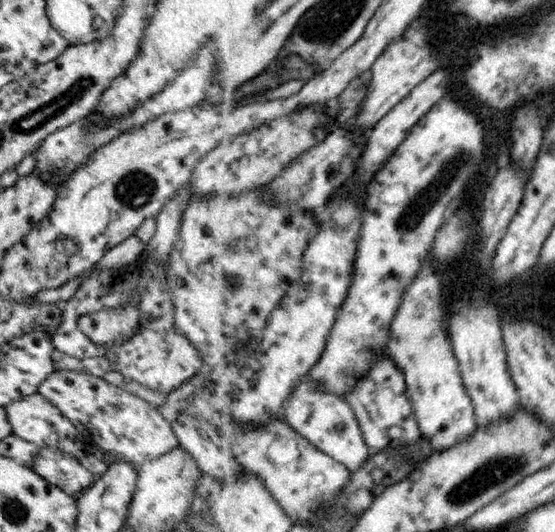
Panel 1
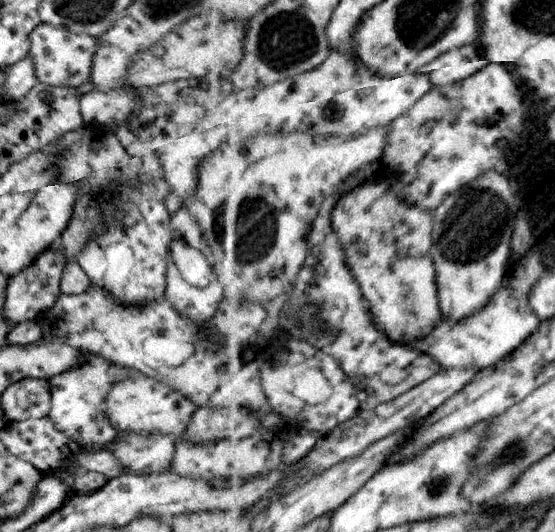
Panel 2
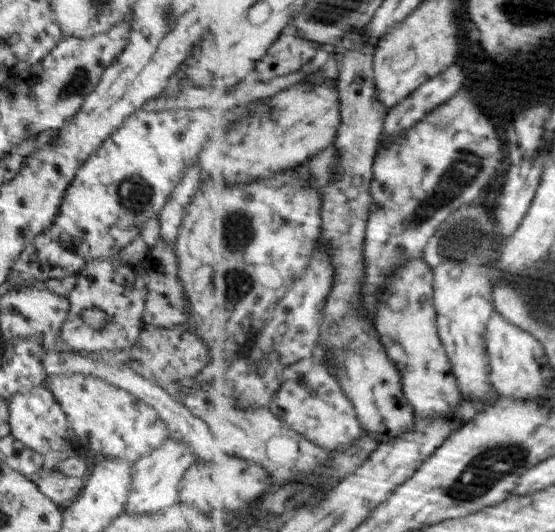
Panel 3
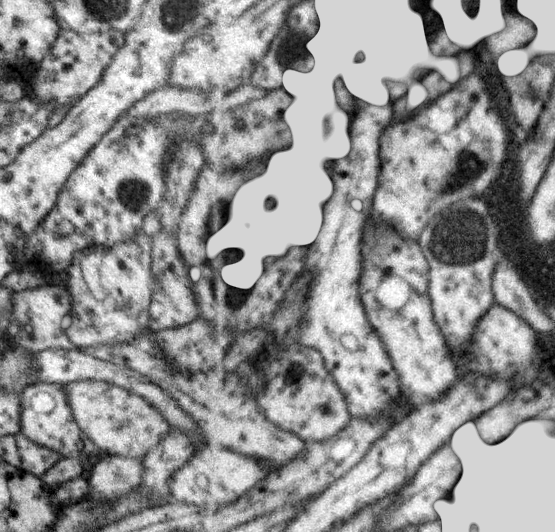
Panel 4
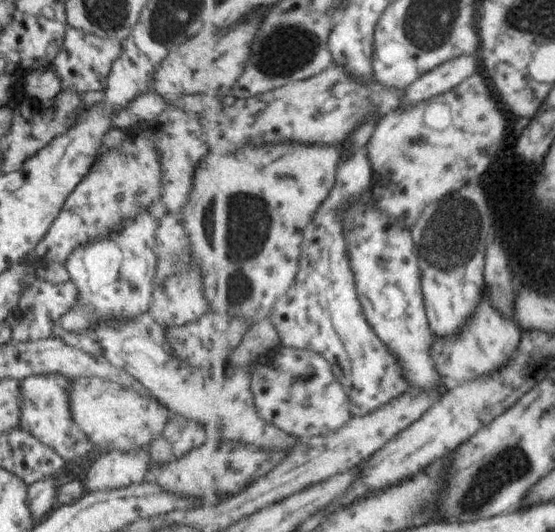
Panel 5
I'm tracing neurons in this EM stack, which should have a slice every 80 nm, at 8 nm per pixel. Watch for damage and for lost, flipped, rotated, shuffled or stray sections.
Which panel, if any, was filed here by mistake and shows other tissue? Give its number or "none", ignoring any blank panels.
none

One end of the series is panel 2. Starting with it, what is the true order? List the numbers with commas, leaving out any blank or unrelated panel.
2, 5, 4, 3, 1

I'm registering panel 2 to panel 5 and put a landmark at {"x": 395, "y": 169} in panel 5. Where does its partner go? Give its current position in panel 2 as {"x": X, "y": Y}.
{"x": 412, "y": 165}

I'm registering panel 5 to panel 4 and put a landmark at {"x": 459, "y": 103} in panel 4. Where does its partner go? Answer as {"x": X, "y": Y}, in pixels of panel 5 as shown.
{"x": 455, "y": 107}

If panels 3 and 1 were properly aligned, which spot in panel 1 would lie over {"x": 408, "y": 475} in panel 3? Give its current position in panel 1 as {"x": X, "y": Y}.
{"x": 404, "y": 477}

